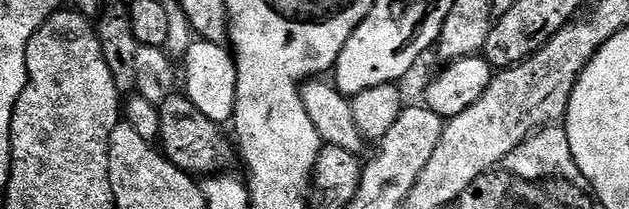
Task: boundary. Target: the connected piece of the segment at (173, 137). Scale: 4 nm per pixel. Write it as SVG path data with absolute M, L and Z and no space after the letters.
M174 92L159 108L161 112L160 149L171 164L178 166L190 176L212 176L225 172L235 162L235 146L232 141L225 139L225 134L218 123L207 120L195 104L185 97L184 93Z

